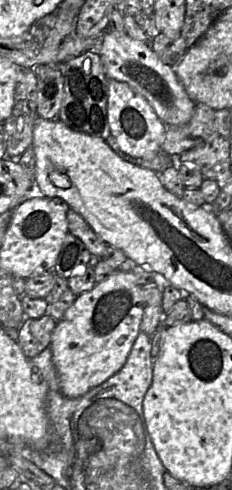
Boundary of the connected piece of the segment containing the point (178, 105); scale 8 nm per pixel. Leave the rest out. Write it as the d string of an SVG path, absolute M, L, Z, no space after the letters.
M105 32L97 52L107 79L128 84L148 101L166 125L185 125L191 120L197 103L187 94L175 74L174 67L163 63L149 42L133 39L126 33Z

